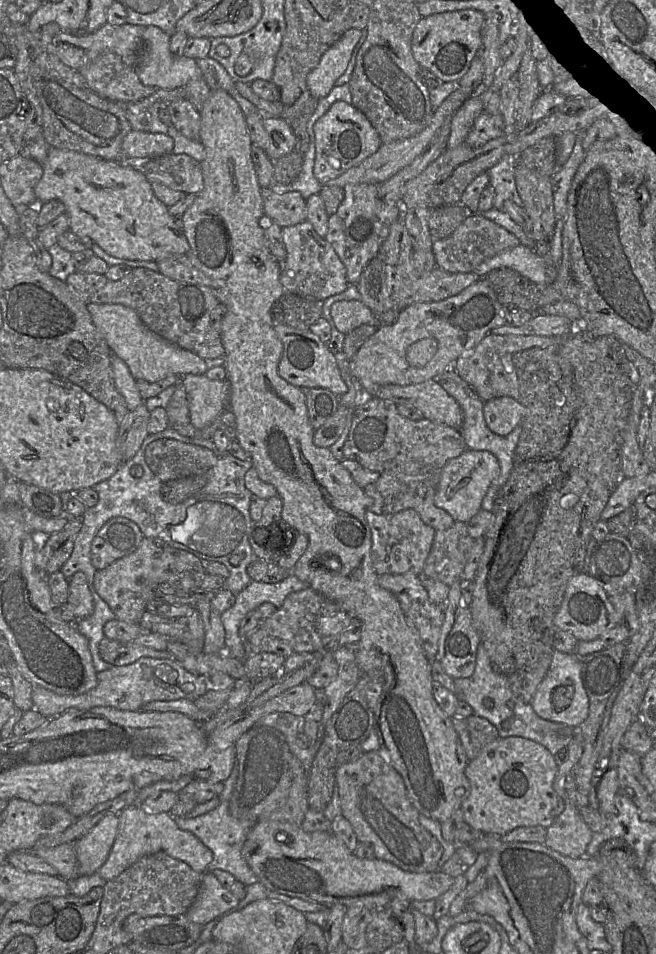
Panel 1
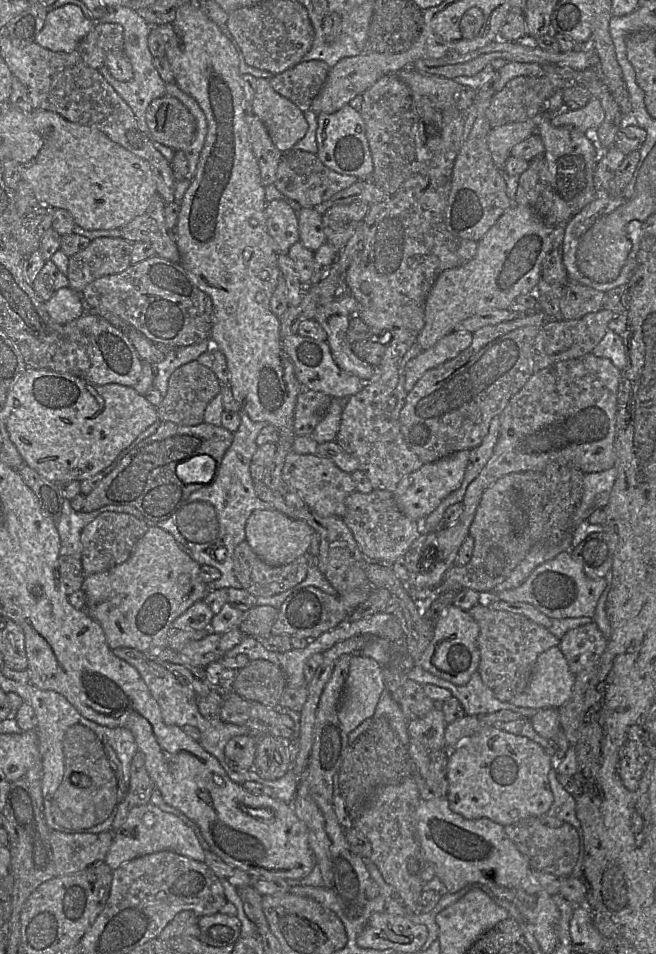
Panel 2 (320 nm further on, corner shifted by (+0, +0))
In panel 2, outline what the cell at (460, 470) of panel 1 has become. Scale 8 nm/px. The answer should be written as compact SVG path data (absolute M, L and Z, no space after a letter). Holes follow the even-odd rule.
M462 450L438 461L423 464L418 470L405 476L393 492L400 511L413 520L423 520L452 492L457 490L469 463L470 451Z

